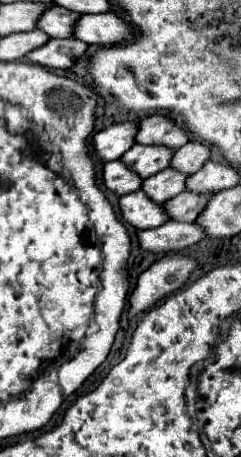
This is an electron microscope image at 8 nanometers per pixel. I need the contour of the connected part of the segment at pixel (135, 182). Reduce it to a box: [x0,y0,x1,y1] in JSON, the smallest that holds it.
[104,160,142,196]

